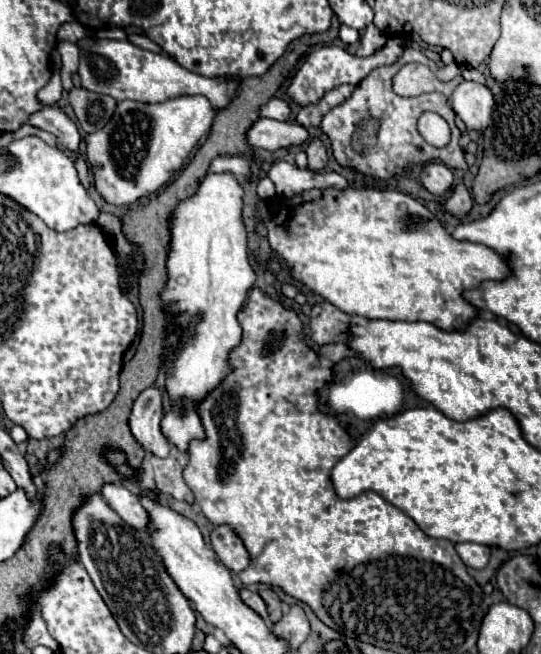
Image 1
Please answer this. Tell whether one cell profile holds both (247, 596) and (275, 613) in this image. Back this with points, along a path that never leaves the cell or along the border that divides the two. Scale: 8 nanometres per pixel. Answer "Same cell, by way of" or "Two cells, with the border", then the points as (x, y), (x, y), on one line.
Two cells, with the border (258, 590), (258, 593), (261, 595), (261, 598), (263, 598), (263, 600), (267, 603), (270, 619), (274, 623)

